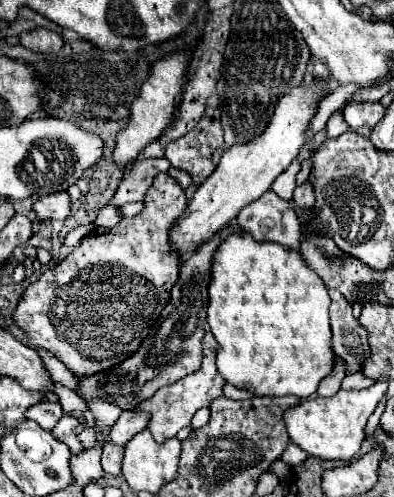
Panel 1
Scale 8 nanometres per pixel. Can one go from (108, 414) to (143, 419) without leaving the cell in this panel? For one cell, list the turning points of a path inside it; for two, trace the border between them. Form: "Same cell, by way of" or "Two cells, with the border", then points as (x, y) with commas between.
Two cells, with the border (111, 441), (111, 430), (113, 429), (113, 426), (117, 423), (117, 420), (119, 419), (119, 416), (121, 415), (122, 411)

